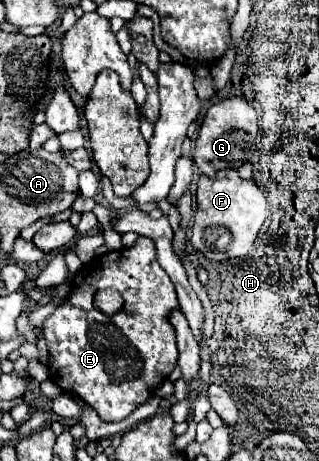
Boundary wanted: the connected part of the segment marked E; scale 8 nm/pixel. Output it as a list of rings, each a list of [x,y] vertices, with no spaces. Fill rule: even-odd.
[[[139,236],[137,242],[131,246],[131,248],[121,248],[121,250],[113,250],[113,252],[107,252],[103,256],[97,256],[89,262],[89,292],[79,292],[79,288],[71,288],[71,294],[69,298],[59,304],[55,308],[55,312],[45,320],[43,324],[43,336],[45,336],[45,342],[47,342],[47,348],[49,348],[49,378],[63,390],[63,392],[71,392],[71,394],[77,394],[81,400],[85,400],[91,408],[97,410],[97,414],[101,416],[101,420],[105,422],[119,422],[123,418],[127,418],[139,404],[143,404],[149,396],[155,394],[155,390],[161,386],[161,382],[171,374],[171,370],[175,368],[177,364],[177,344],[175,344],[175,332],[173,332],[173,324],[169,322],[169,314],[179,308],[179,300],[177,300],[177,294],[175,294],[175,288],[173,288],[173,282],[169,280],[169,276],[163,272],[163,268],[157,264],[157,250],[153,248],[153,240],[145,238],[145,236]],[[103,288],[115,288],[119,290],[119,294],[123,296],[123,308],[115,314],[105,314],[101,312],[97,306],[95,306],[95,294],[97,290],[103,290]]]

